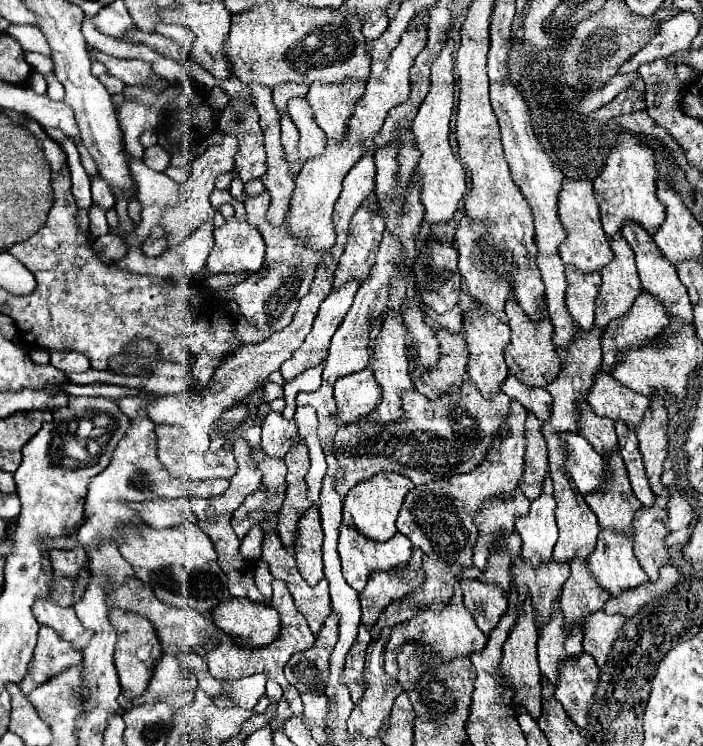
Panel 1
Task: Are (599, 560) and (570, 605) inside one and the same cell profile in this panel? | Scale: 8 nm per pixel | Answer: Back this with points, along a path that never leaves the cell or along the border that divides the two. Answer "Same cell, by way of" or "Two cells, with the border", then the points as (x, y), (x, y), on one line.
Two cells, with the border (586, 561), (588, 569), (597, 581), (597, 584), (612, 597)

